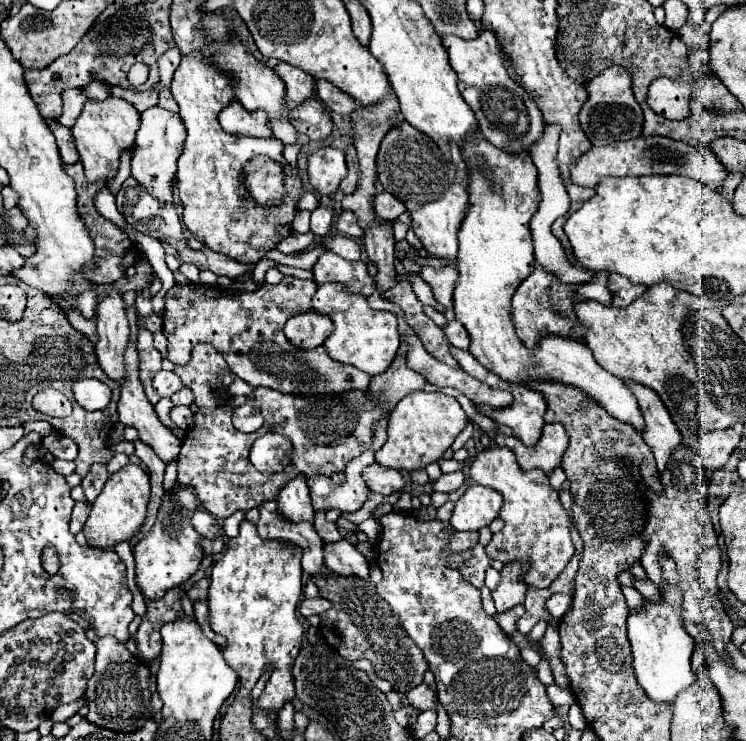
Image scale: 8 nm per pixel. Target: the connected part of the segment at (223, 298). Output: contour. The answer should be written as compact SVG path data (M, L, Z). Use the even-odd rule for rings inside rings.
M284 277L278 285L264 283L254 293L228 295L218 287L174 285L164 295L162 333L168 339L168 359L174 365L190 361L190 349L196 343L210 343L226 357L230 371L252 387L270 387L282 393L344 393L348 389L366 389L370 375L364 371L332 361L322 347L298 351L284 335L282 327L294 313L312 309L312 295L318 285L312 279Z

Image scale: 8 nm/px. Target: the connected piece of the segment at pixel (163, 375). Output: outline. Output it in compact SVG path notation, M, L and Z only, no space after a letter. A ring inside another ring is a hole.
M160 371L154 377L154 389L158 391L160 397L172 397L180 387L182 387L182 381L174 371Z

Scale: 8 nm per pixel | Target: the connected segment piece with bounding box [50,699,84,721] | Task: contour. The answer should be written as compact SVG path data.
M78 699L78 701L74 701L74 703L66 703L66 705L58 705L58 709L54 709L54 713L50 715L50 719L52 721L66 721L68 717L72 717L76 711L78 711L78 707L82 707L84 705L84 699Z

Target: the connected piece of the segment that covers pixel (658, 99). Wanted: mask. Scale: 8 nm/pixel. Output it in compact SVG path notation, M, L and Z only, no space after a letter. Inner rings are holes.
M666 77L654 79L648 89L648 105L654 113L660 113L666 119L682 121L690 115L692 87L686 81L674 81Z

